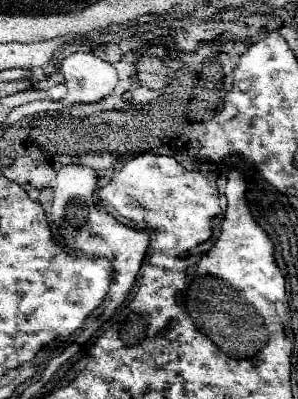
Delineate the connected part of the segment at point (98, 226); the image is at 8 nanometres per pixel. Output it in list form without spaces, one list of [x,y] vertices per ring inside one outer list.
[[[64,165],[54,181],[54,199],[52,199],[52,219],[58,227],[58,231],[62,233],[64,241],[68,247],[82,251],[90,257],[108,257],[112,261],[114,267],[114,281],[110,285],[110,293],[112,297],[108,297],[102,303],[102,321],[110,319],[112,313],[116,311],[116,307],[124,301],[124,297],[128,297],[134,279],[140,271],[144,253],[148,249],[148,231],[140,231],[128,225],[122,225],[120,221],[116,221],[110,213],[106,213],[100,203],[94,197],[94,189],[98,183],[98,173],[86,165]]]

